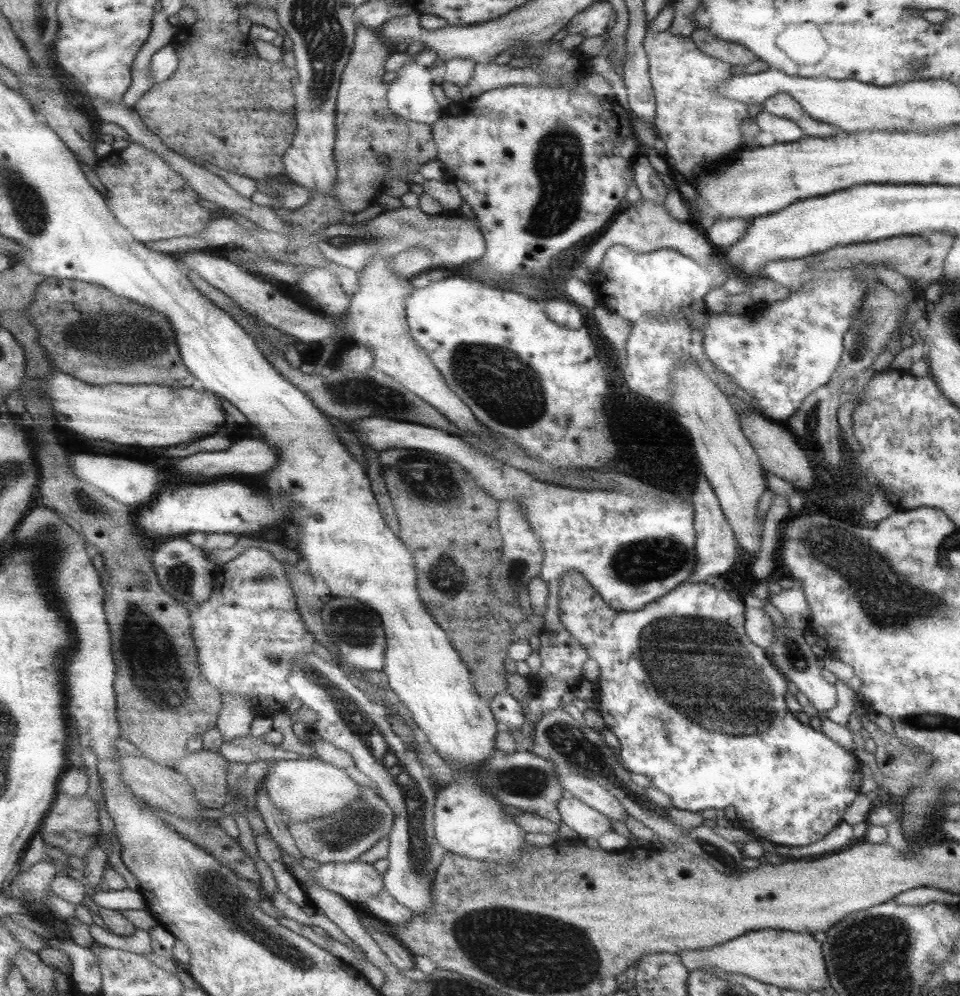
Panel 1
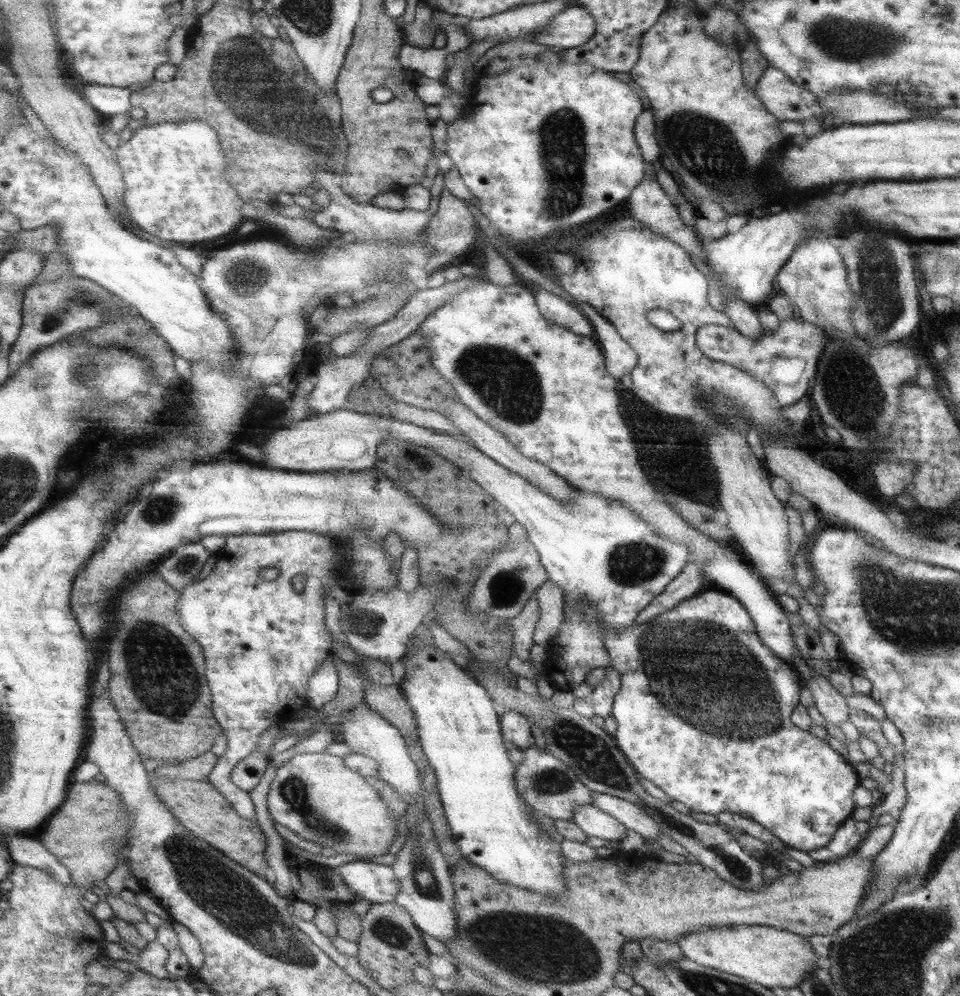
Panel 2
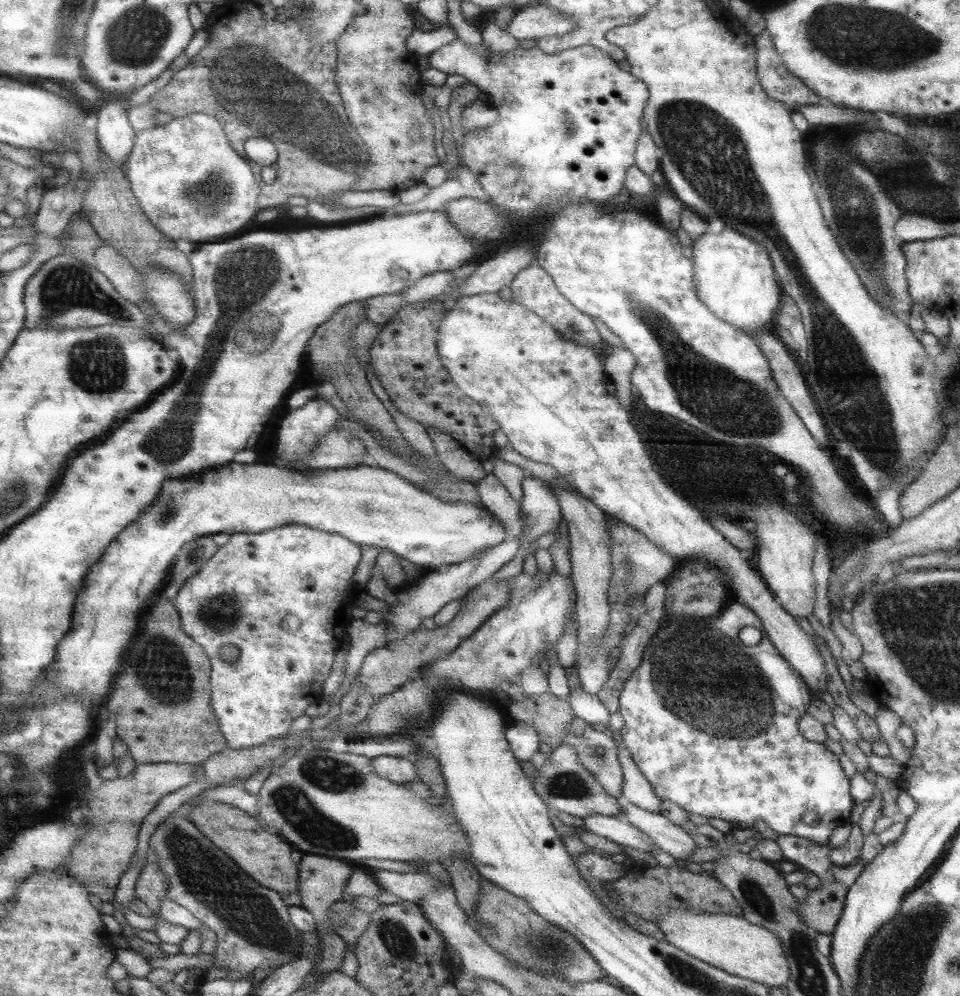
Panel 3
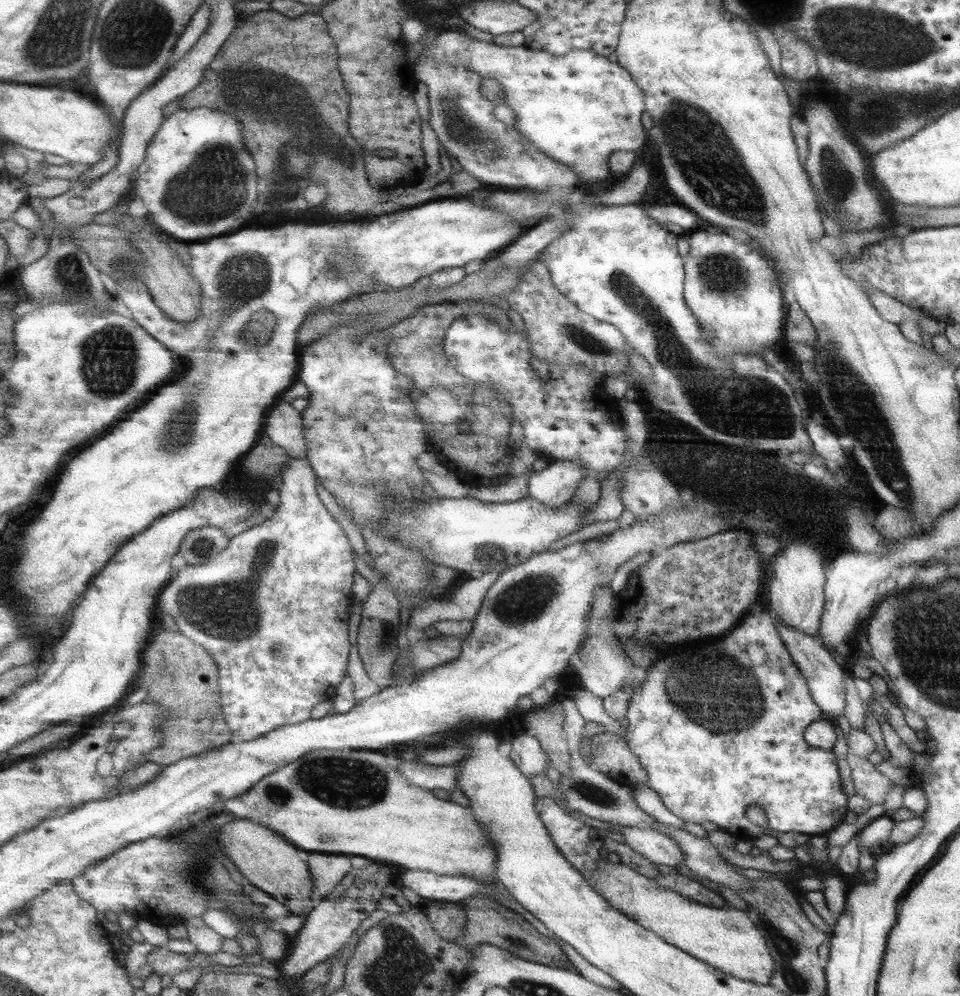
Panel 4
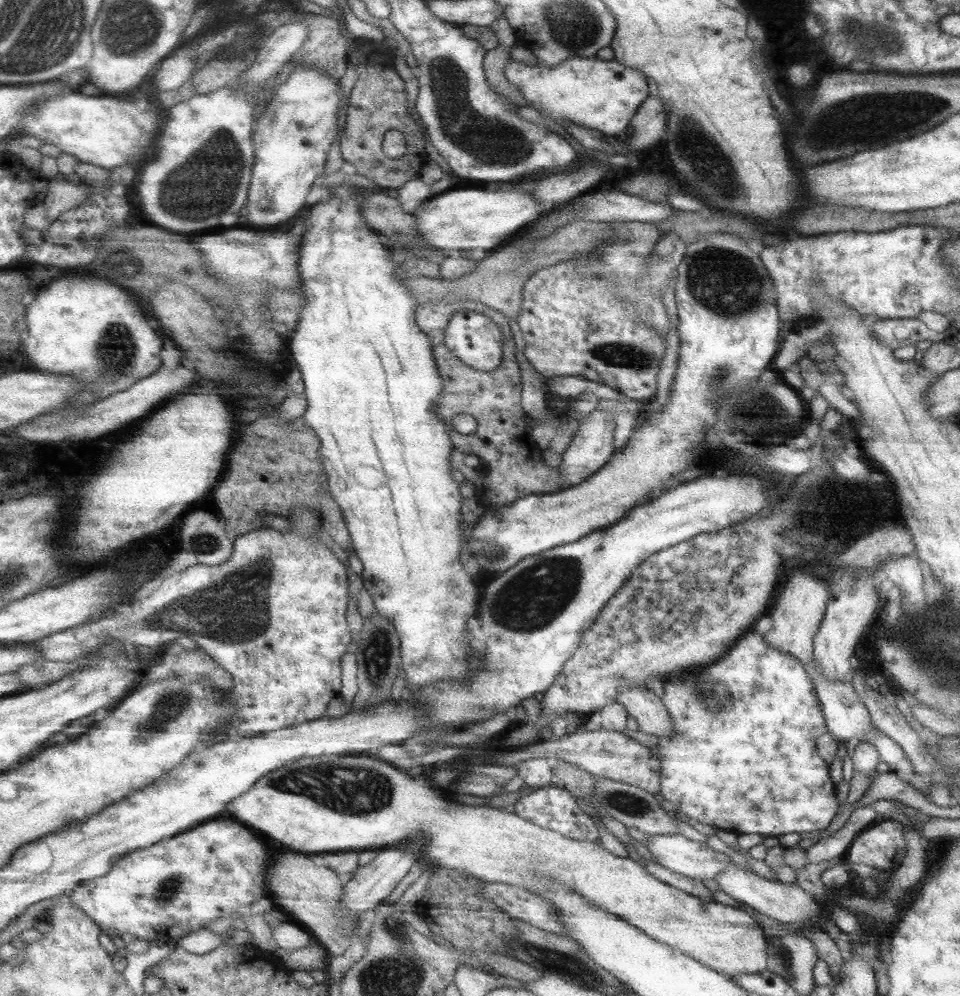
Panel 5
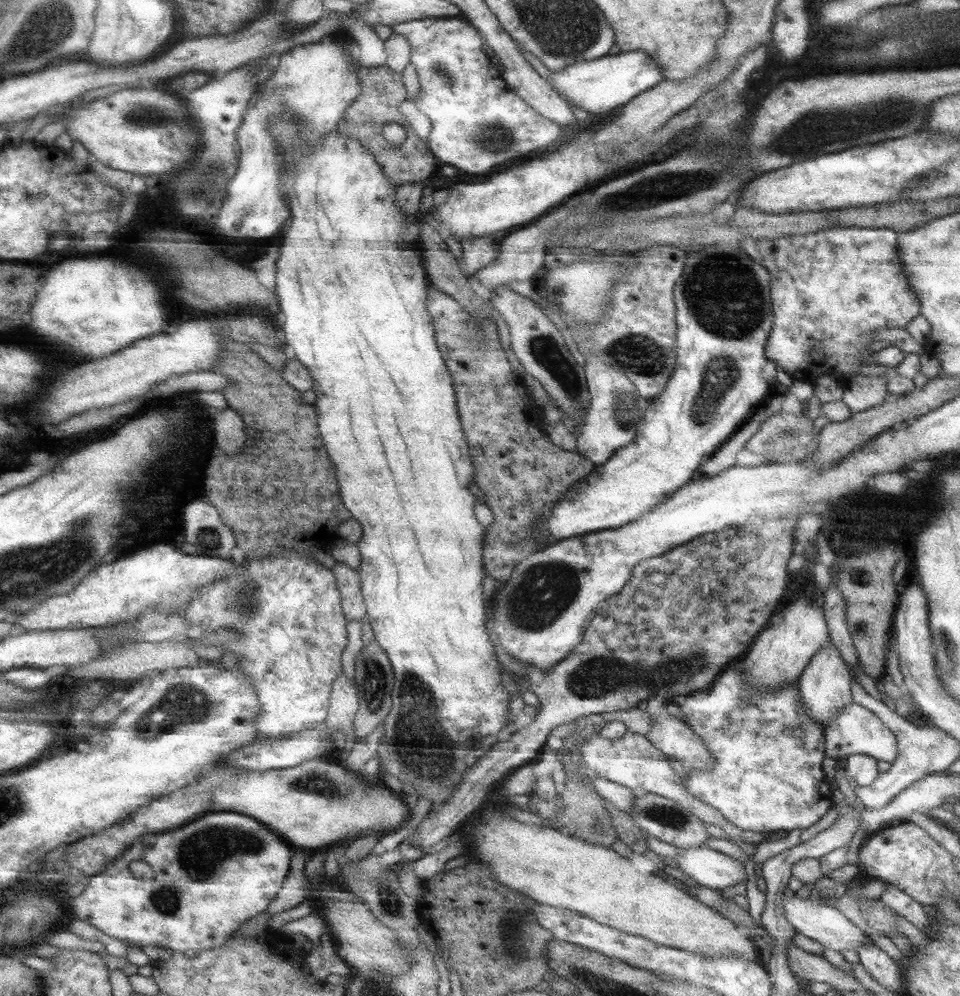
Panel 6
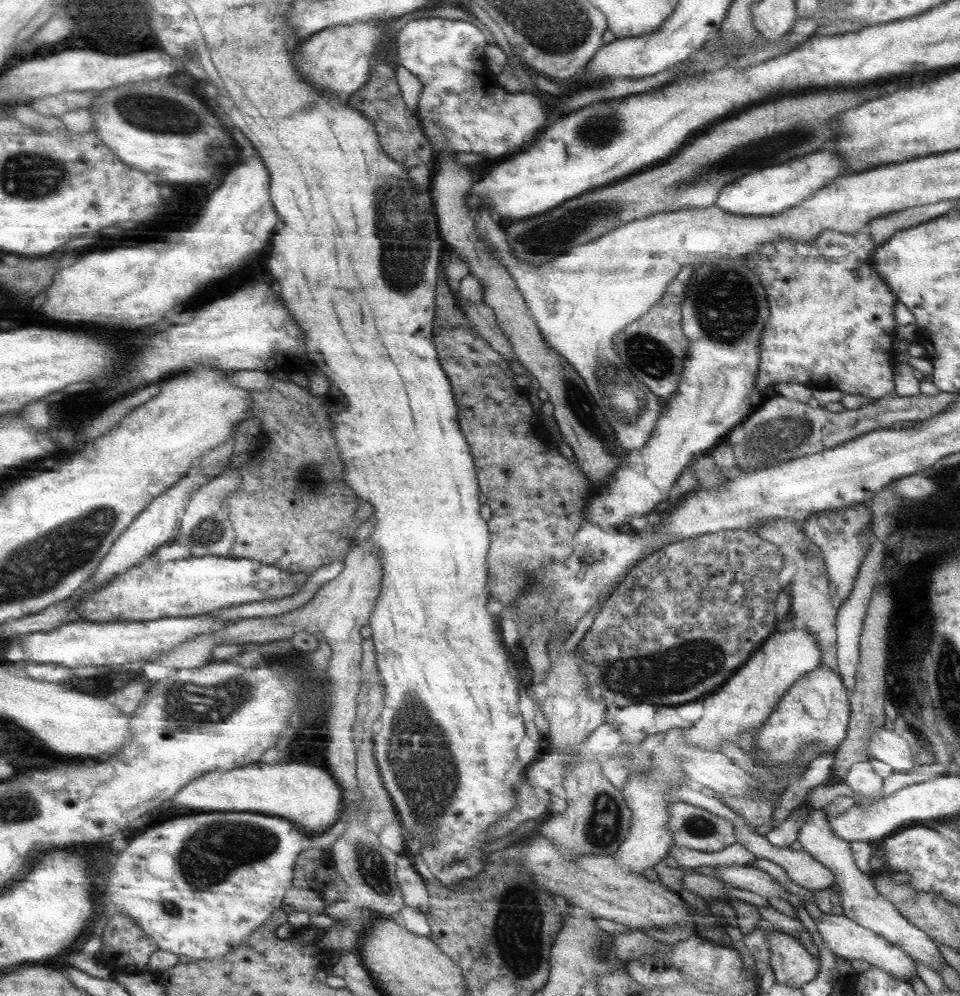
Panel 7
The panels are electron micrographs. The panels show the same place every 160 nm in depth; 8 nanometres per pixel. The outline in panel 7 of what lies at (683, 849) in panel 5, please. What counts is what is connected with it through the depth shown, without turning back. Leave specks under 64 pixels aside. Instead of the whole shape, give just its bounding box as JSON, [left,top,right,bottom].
[715,866,788,900]

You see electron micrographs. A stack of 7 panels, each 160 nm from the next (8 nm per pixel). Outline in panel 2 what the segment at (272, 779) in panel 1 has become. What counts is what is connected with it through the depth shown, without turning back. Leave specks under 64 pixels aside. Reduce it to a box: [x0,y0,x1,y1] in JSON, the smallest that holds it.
[266,751,397,856]

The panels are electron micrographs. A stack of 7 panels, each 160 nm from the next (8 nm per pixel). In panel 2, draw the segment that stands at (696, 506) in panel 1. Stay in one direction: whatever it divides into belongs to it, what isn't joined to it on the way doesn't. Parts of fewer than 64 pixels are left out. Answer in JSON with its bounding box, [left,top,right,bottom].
[634,561,704,624]

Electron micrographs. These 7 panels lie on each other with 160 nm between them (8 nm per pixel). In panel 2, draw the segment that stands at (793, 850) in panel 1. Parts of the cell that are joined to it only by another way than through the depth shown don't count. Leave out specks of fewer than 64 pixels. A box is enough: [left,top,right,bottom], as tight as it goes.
[808,818,863,863]

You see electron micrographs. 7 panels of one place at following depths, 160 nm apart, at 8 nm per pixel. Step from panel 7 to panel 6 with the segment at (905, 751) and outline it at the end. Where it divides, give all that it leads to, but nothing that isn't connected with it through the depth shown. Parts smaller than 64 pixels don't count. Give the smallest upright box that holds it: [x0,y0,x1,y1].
[824,702,897,763]

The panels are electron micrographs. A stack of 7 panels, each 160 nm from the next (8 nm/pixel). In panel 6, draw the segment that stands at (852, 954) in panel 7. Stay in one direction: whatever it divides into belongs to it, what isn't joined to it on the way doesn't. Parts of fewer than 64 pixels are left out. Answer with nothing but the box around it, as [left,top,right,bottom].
[782,893,869,952]

